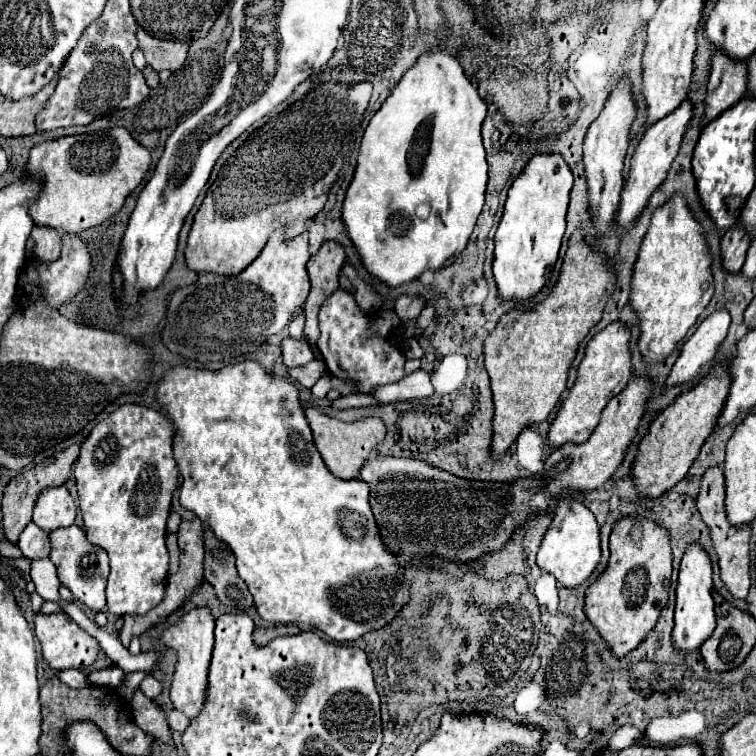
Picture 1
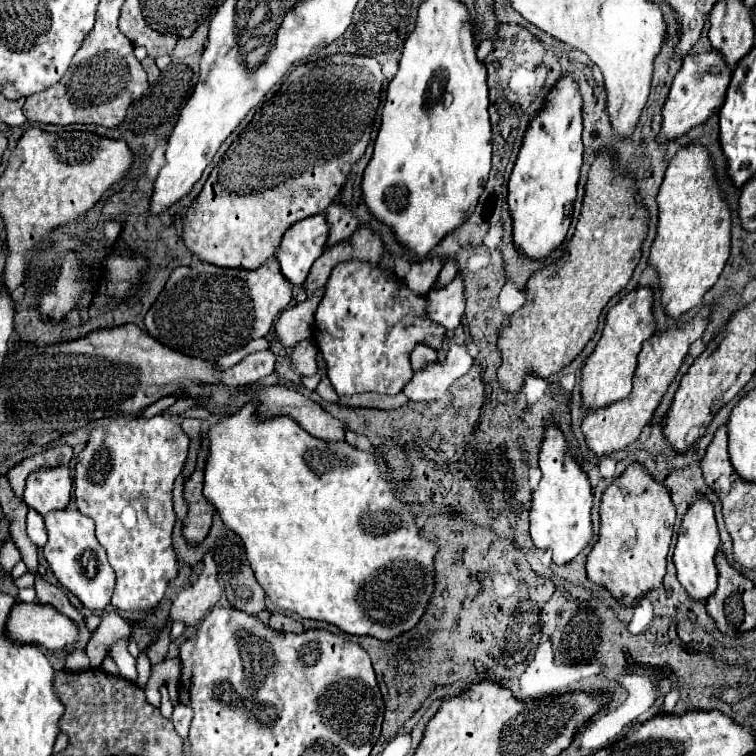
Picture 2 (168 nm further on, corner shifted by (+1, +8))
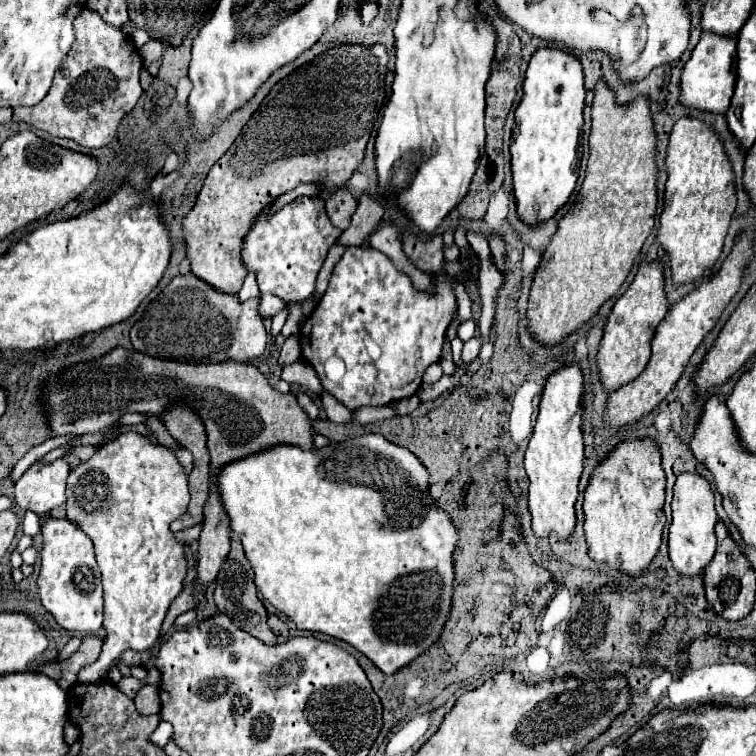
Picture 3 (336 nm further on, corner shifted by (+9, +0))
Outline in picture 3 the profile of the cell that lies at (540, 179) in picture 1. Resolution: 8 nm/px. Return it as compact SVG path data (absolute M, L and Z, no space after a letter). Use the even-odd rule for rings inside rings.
M553 48L533 54L525 72L525 94L515 112L511 136L511 172L517 216L529 228L551 220L571 198L579 176L583 140L583 70L579 58Z

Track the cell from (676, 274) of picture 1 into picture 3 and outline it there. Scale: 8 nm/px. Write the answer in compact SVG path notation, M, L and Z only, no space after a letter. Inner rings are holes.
M681 118L673 126L667 146L665 168L665 198L655 242L669 256L673 286L681 286L703 280L721 256L729 220L737 204L733 188L733 170L723 152L723 144L711 132L711 128L691 118Z

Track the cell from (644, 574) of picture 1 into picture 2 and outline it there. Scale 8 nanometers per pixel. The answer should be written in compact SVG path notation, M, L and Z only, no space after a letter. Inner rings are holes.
M629 464L627 470L615 478L607 490L601 496L599 506L599 538L593 544L589 556L587 556L587 576L607 588L617 600L629 604L635 604L645 592L659 588L665 576L665 564L667 564L667 552L671 544L673 524L675 524L675 506L671 504L671 496L667 492L667 486L653 480L649 472L641 464Z

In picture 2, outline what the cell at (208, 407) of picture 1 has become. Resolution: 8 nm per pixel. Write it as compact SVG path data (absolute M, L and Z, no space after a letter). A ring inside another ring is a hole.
M247 404L235 416L229 416L229 418L217 422L209 430L207 438L209 438L211 450L209 450L209 458L207 458L207 466L205 466L203 494L217 508L225 526L235 530L243 538L243 544L247 550L247 560L255 572L255 578L263 586L265 594L271 598L273 604L277 604L283 610L289 610L301 618L311 618L311 620L335 624L337 628L341 628L347 634L373 636L373 638L383 640L383 642L397 638L399 630L411 630L423 618L427 604L435 592L435 564L433 564L433 560L437 554L437 546L435 546L435 542L427 540L419 532L411 506L399 496L399 486L405 486L407 482L413 480L413 470L409 464L409 448L407 446L397 444L395 440L385 440L379 446L379 450L381 452L393 452L393 460L391 460L387 454L377 456L377 450L361 450L361 448L355 448L343 440L341 442L325 442L325 440L313 438L295 420L291 420L287 416L279 416L279 418L261 422L261 420L257 420L255 408L251 408L251 404Z

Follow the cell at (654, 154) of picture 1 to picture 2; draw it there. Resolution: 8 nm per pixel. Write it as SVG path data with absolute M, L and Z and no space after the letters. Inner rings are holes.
M709 48L701 54L689 54L683 60L683 68L677 72L669 98L663 106L663 126L659 140L669 142L677 136L683 136L687 130L691 130L697 124L703 124L713 112L717 112L723 106L723 96L727 94L727 84L731 82L731 68L719 56L715 48Z

